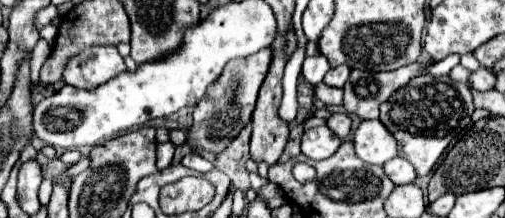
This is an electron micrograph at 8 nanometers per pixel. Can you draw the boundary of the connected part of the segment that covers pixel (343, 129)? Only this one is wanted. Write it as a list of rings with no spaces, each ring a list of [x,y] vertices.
[[[337,112],[333,114],[329,120],[327,120],[327,126],[339,136],[339,138],[345,138],[351,134],[351,118],[343,112]]]

